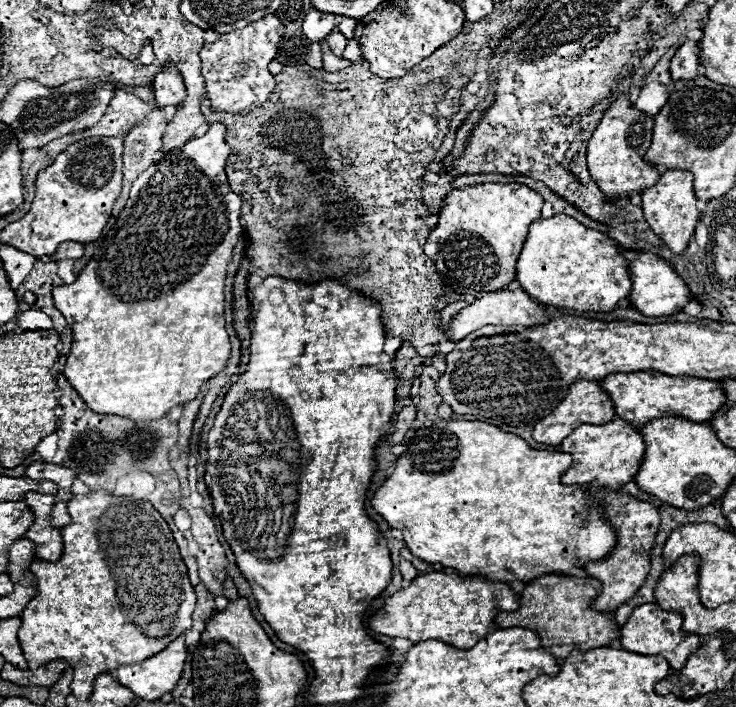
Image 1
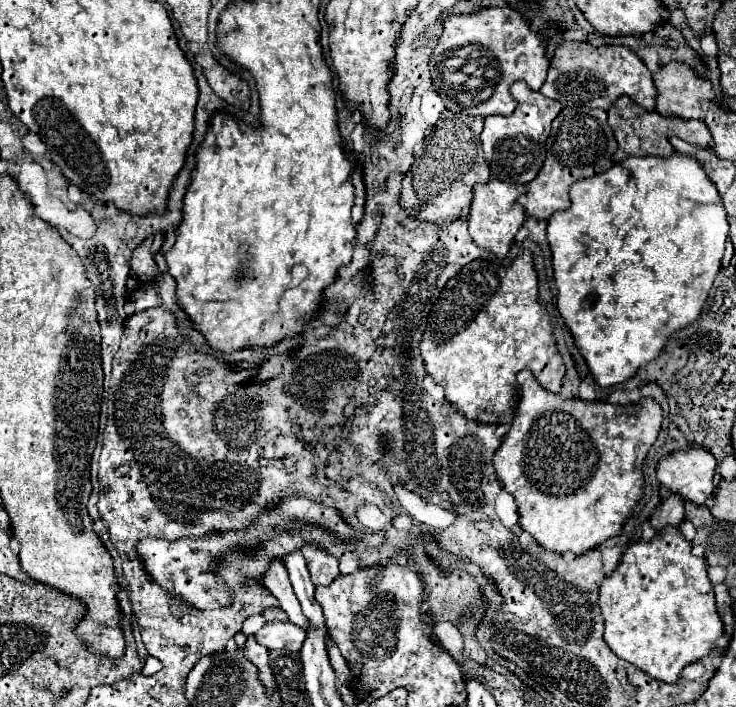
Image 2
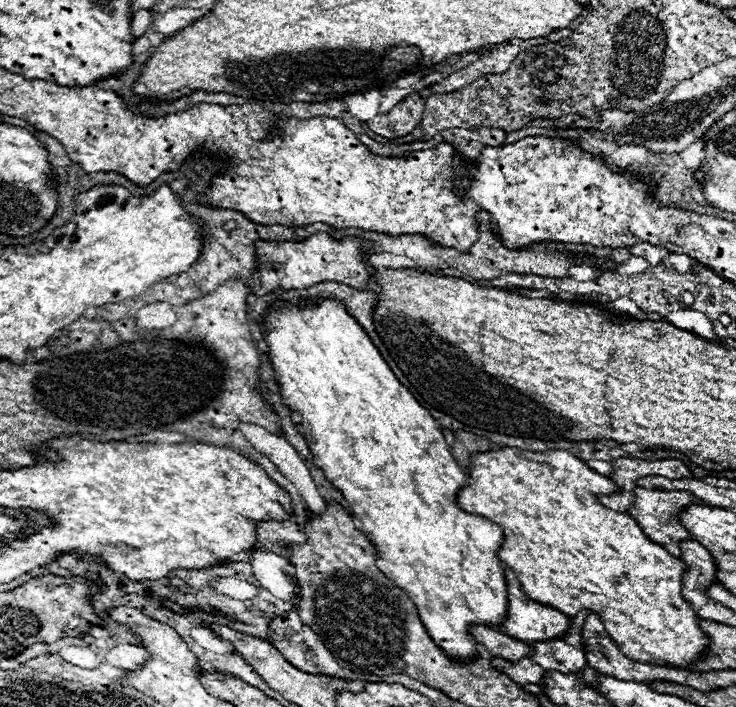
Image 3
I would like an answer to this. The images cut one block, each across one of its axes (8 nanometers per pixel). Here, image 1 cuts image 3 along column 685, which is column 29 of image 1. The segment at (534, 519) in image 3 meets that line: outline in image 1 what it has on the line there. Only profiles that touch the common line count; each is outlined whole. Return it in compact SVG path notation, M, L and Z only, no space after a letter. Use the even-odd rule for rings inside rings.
M94 490L86 496L74 496L72 500L68 500L68 514L72 516L72 522L66 524L64 528L60 528L62 540L64 540L64 552L62 558L58 562L46 562L46 560L34 560L30 564L30 572L36 578L36 596L26 604L24 612L22 612L22 626L18 630L18 640L22 646L22 652L28 660L30 668L38 668L40 664L46 664L50 660L62 658L66 660L72 668L82 668L82 666L92 666L98 668L98 672L110 672L116 670L118 666L124 664L138 664L150 656L154 656L156 652L160 652L162 648L166 648L176 636L180 636L182 632L192 628L192 612L196 606L196 594L188 582L188 570L186 564L180 558L178 546L174 542L174 536L166 524L166 520L158 514L158 510L146 502L146 500L134 500L130 496L114 496L106 490Z

